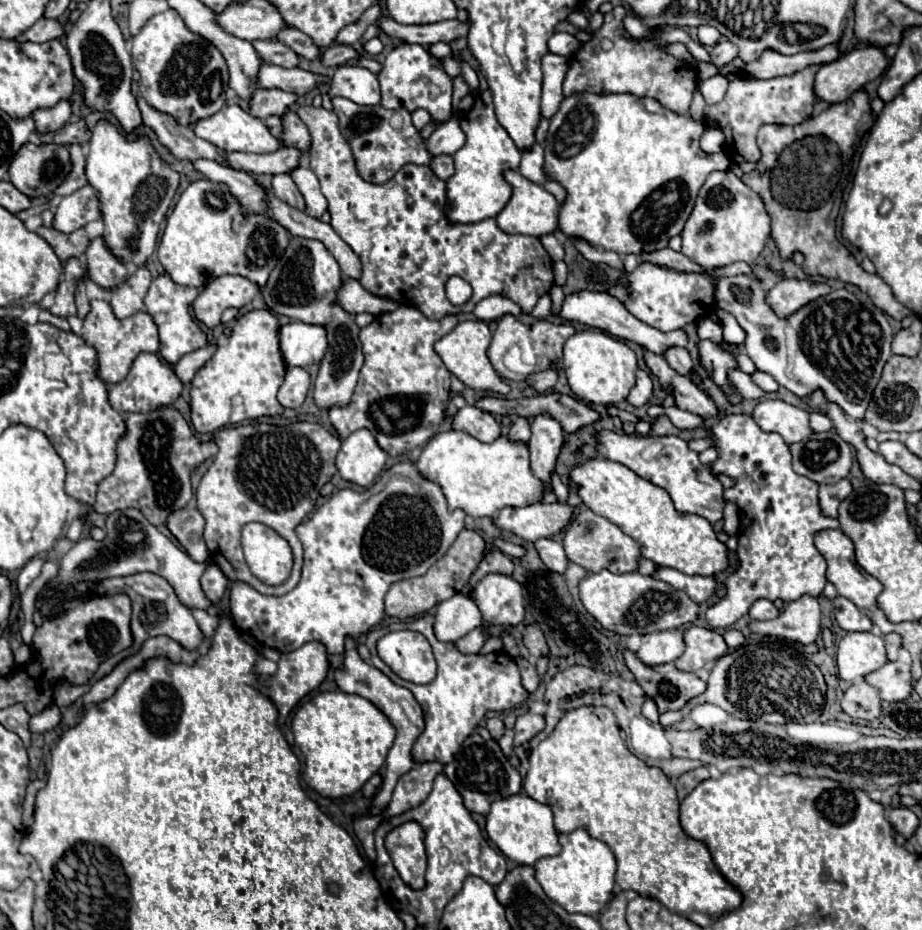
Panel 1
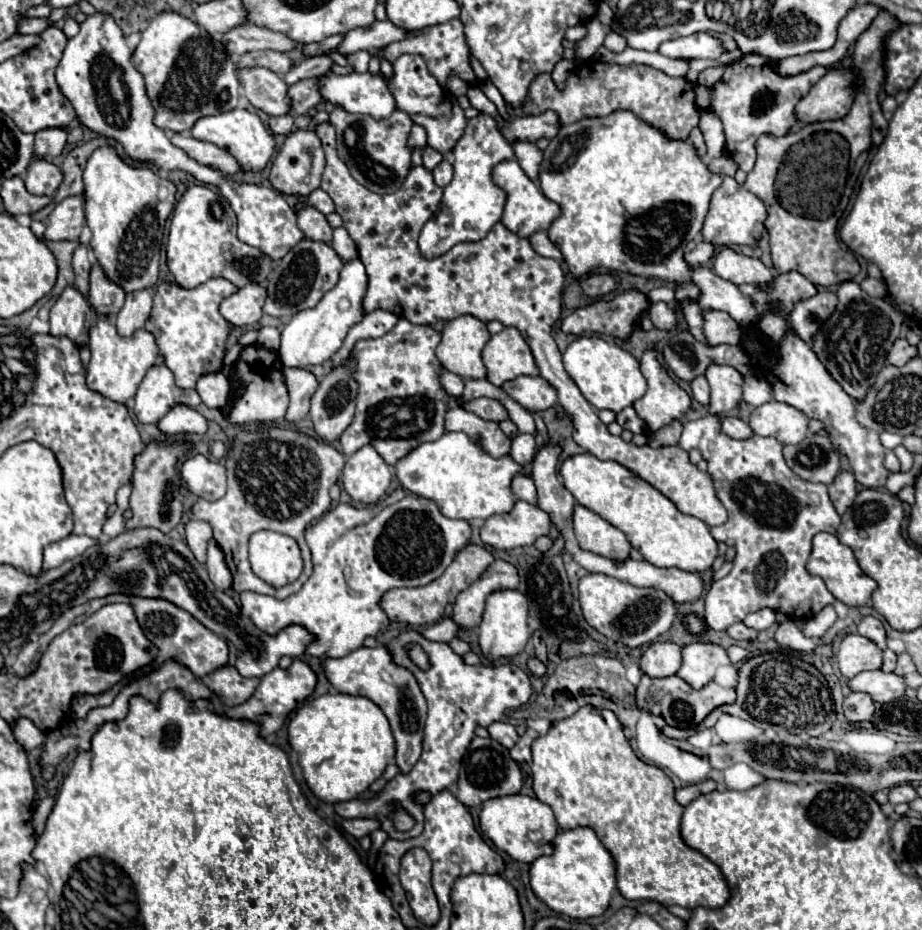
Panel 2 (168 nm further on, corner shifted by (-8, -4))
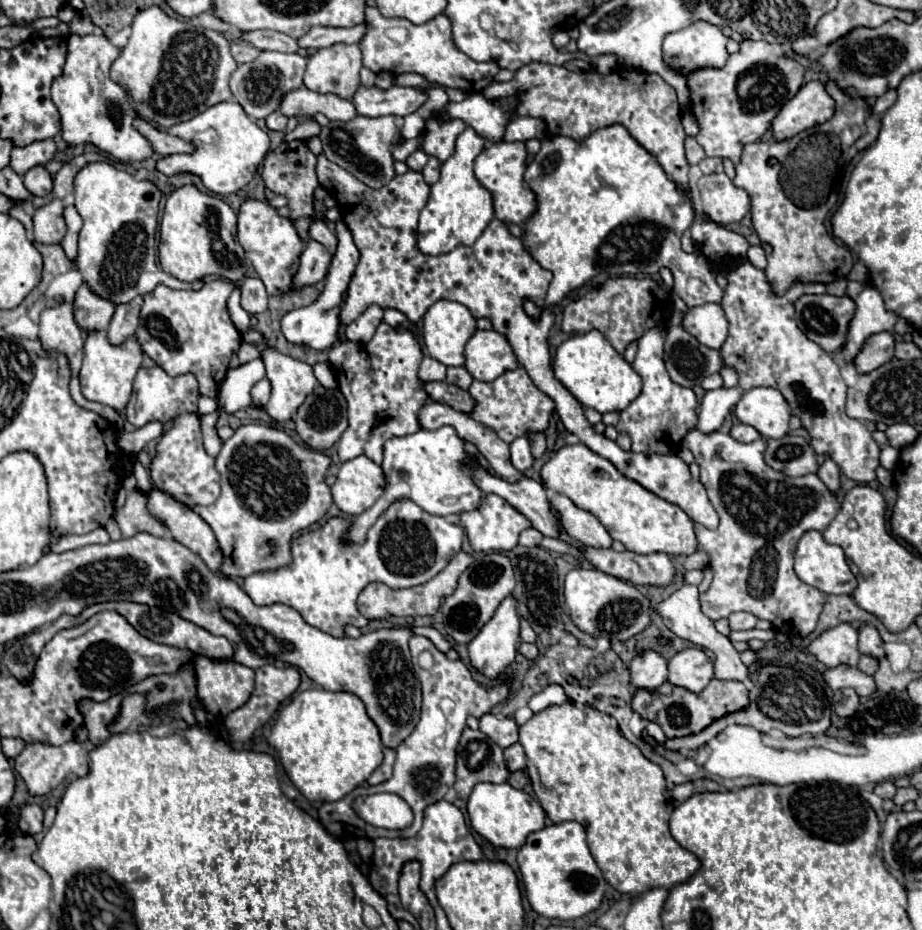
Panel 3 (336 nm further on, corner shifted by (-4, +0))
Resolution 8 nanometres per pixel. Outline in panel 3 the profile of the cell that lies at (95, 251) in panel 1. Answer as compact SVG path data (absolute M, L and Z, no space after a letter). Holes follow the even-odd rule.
M82 284L80 290L76 292L72 306L74 306L74 318L78 320L78 326L84 332L106 330L114 314L114 304L96 296L86 284Z

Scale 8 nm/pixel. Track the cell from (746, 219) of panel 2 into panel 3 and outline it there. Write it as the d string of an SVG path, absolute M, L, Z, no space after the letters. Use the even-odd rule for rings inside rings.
M722 172L722 174L708 174L698 180L698 198L700 198L700 208L704 214L708 214L710 220L718 224L732 224L740 222L748 212L750 212L750 198L742 188L736 188L732 180Z

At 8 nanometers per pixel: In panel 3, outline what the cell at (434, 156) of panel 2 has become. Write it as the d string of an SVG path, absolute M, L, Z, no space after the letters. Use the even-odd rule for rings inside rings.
M414 150L408 158L406 158L406 166L410 168L410 170L416 170L416 172L420 172L424 166L426 166L426 162L428 162L428 156L426 156L426 152L424 150Z

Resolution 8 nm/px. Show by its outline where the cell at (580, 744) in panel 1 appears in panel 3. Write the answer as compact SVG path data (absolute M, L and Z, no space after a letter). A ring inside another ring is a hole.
M570 702L548 706L532 714L532 718L520 726L518 742L528 756L530 782L544 812L552 822L574 820L584 826L590 852L612 888L624 894L642 894L656 886L672 888L686 882L700 868L698 858L684 850L668 830L674 806L668 798L660 766L644 758L642 752L618 732L618 724L612 716L592 706L576 706Z

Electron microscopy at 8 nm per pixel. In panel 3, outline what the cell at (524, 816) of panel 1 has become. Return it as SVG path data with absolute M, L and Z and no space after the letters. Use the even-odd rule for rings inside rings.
M482 782L472 788L472 794L468 798L468 818L470 818L470 826L480 836L490 840L494 846L520 848L526 842L528 834L544 828L546 812L542 810L540 802L536 802L530 794L512 788L508 782L502 784Z

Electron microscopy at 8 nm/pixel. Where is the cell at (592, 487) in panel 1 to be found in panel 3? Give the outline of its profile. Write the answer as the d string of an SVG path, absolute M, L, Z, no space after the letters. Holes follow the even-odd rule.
M578 442L562 446L542 466L540 478L548 490L568 496L578 508L594 514L608 534L622 542L630 552L664 552L670 556L688 556L696 552L694 522L682 508L658 498L638 482L628 480L614 468L612 462L592 452L586 444Z

